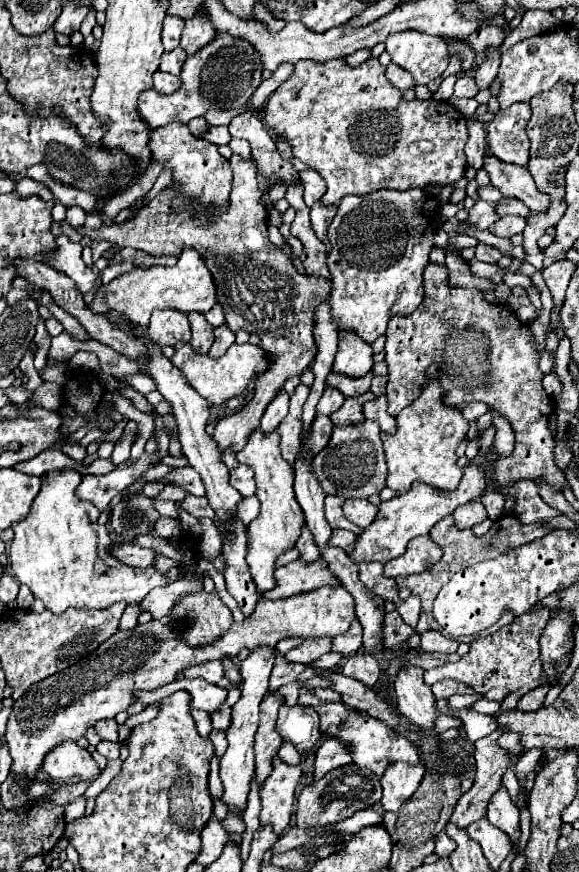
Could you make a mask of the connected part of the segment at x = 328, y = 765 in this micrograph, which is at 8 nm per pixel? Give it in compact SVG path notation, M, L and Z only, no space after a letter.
M326 739L318 753L316 753L316 771L314 771L314 779L320 779L322 775L326 775L330 769L336 769L340 765L346 765L352 761L352 753L348 753L348 745L344 745L342 741L334 739Z

